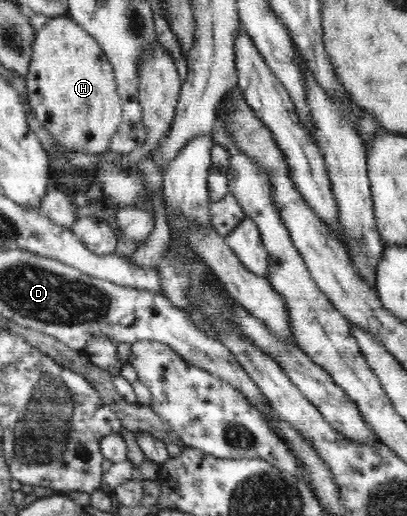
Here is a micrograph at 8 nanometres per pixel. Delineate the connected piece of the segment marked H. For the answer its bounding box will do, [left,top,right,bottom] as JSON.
[26,16,122,154]

